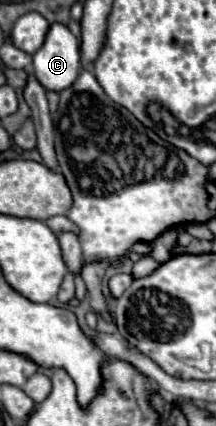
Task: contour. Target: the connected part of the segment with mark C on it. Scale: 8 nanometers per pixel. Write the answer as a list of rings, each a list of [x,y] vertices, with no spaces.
[[[53,23],[43,47],[33,55],[33,75],[47,91],[63,91],[79,77],[79,41],[67,25]]]

